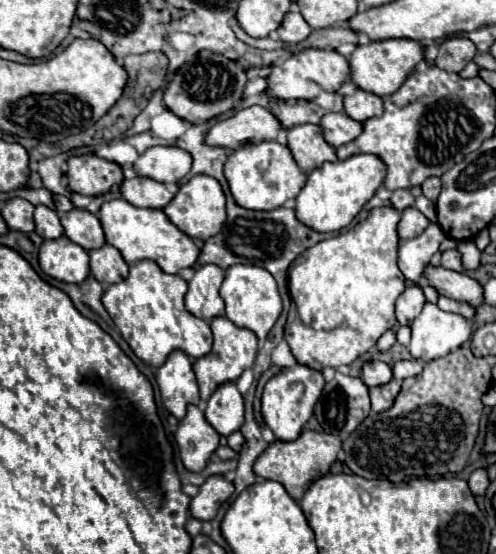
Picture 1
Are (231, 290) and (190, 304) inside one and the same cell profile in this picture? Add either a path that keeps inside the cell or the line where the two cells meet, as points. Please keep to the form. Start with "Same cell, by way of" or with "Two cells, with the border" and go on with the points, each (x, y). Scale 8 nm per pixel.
Two cells, with the border (225, 271), (225, 279), (223, 280), (220, 289), (220, 295), (225, 303), (226, 316)

